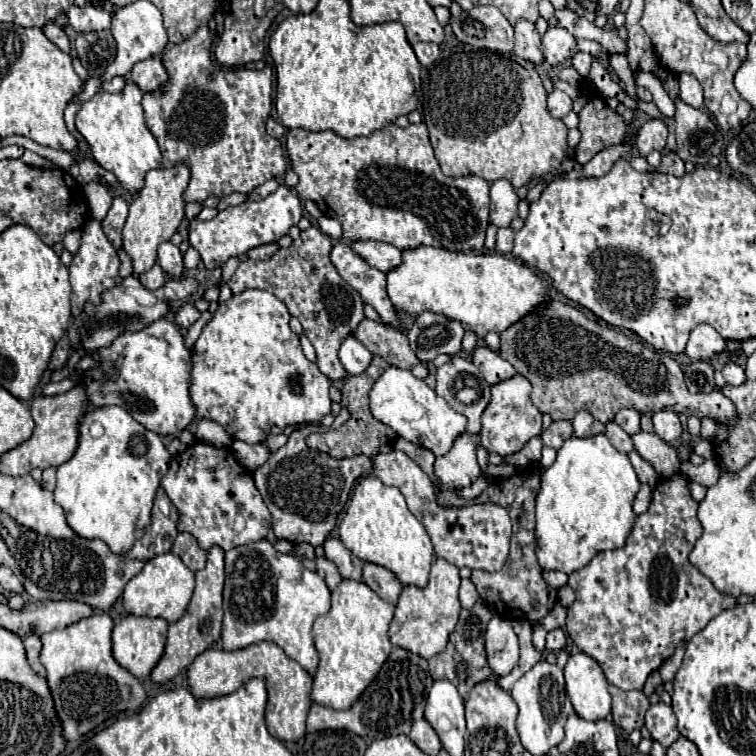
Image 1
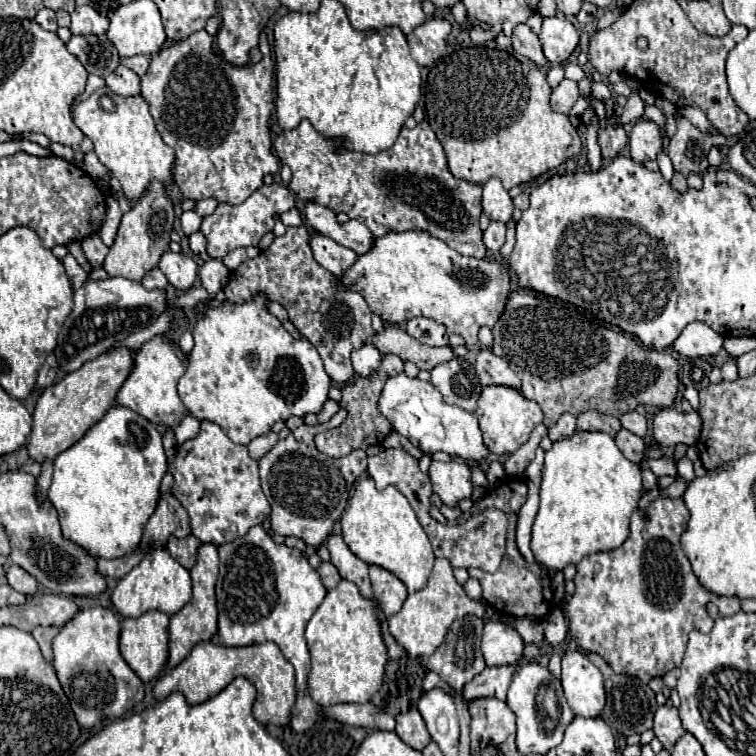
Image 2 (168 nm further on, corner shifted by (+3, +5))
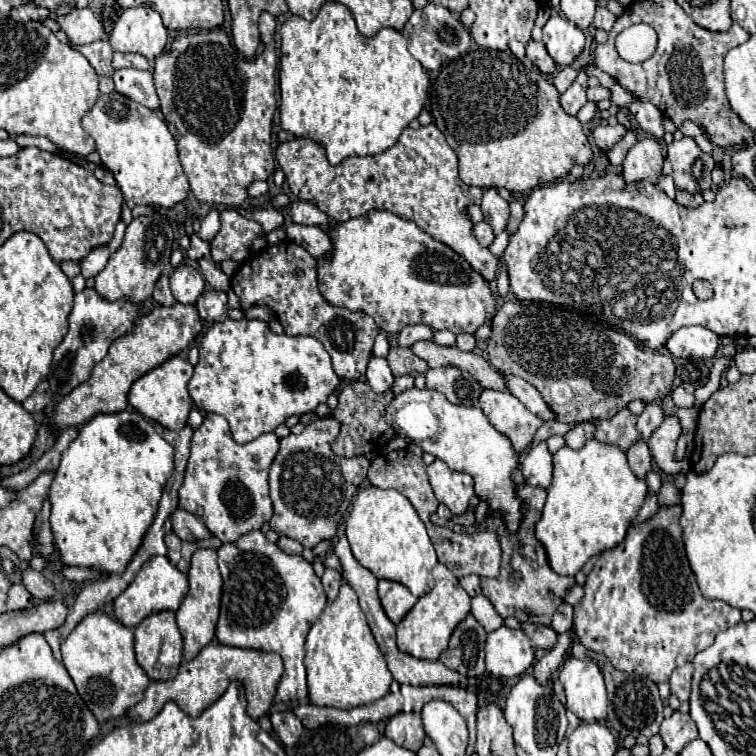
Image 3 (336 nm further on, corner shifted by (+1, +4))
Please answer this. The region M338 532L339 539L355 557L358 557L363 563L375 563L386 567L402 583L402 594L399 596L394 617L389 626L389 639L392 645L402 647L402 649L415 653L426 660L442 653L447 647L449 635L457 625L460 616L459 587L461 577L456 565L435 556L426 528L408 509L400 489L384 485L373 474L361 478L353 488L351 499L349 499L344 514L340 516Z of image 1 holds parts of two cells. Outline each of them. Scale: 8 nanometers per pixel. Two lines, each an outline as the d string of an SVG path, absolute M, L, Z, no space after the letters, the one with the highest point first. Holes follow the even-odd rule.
M373 474L361 478L353 488L351 499L349 499L344 514L340 516L338 532L339 539L344 543L344 546L363 563L375 563L386 567L396 575L402 586L427 587L431 565L434 558L436 558L435 551L431 539L426 533L426 528L410 512L406 500L404 500L404 495L397 487L384 485Z
M440 557L434 558L427 587L403 586L394 617L389 626L389 639L395 647L402 647L429 660L447 647L449 635L457 625L461 612L458 567Z

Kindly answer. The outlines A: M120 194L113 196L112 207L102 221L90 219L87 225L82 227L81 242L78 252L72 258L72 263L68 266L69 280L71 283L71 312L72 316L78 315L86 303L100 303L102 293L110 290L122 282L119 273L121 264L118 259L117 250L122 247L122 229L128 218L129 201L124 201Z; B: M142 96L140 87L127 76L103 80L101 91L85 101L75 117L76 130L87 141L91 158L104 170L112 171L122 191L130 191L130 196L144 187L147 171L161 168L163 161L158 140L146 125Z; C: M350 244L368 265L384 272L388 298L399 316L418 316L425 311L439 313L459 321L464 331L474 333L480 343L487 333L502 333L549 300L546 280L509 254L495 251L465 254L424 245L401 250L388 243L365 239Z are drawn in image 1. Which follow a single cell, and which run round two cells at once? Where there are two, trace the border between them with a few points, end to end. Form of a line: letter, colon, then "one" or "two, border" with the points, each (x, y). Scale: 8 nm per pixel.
A: two, border (101, 221), (100, 225), (103, 234), (116, 250)
B: two, border (128, 79), (121, 91), (112, 93), (101, 90)
C: two, border (401, 250), (400, 262), (384, 273)

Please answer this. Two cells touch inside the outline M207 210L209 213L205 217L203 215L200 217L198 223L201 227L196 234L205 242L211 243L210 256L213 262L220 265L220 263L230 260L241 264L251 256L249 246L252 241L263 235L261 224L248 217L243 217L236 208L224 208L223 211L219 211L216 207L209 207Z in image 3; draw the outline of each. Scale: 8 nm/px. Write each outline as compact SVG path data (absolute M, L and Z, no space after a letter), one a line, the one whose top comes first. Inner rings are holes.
M209 207L207 210L209 210L209 213L207 213L205 217L203 217L203 215L200 217L201 219L198 223L201 227L196 234L202 240L205 240L205 242L210 242L219 232L219 229L221 228L221 221L220 211L217 210L216 207Z
M224 208L220 211L220 221L221 228L210 241L210 256L218 265L227 260L241 264L251 256L249 246L263 235L263 228L258 221L243 217L236 208Z

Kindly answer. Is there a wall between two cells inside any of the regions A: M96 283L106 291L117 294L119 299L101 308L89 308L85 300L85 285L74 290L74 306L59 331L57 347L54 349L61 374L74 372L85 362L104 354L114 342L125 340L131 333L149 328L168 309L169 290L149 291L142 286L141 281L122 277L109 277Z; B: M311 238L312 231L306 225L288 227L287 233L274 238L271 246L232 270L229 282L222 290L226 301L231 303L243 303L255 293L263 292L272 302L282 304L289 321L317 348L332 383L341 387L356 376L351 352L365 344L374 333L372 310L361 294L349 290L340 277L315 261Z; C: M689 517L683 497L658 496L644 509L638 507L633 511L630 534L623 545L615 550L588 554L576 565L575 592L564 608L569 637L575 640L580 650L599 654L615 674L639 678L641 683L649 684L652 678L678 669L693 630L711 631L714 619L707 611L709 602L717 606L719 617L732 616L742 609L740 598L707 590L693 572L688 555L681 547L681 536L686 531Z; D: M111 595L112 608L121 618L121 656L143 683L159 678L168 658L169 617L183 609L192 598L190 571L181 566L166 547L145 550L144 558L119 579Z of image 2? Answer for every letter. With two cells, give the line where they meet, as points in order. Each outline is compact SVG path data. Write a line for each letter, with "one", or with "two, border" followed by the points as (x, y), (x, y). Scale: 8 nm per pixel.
A: one
B: one
C: one
D: two, border (169, 616), (164, 611), (150, 610), (137, 617), (121, 618)

